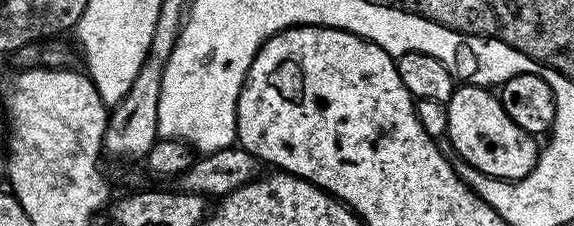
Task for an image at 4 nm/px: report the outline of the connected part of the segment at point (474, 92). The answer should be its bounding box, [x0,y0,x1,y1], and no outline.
[447,83,539,181]

